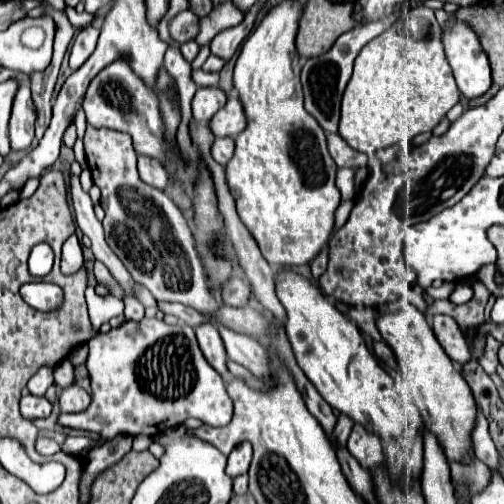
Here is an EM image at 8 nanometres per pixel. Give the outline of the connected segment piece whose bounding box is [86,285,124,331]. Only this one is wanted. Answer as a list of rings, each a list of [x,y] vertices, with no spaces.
[[[92,285],[86,289],[86,301],[88,301],[88,315],[90,315],[90,323],[92,323],[94,331],[98,331],[102,323],[124,313],[124,303],[120,299],[116,299],[112,295],[100,297],[94,293]]]

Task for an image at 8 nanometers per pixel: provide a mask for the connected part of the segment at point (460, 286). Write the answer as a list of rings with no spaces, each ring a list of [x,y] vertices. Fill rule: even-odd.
[[[458,281],[458,283],[454,285],[454,291],[452,291],[450,297],[448,297],[448,301],[454,303],[454,305],[464,305],[464,303],[468,303],[470,299],[472,299],[472,285],[466,283],[466,281]]]

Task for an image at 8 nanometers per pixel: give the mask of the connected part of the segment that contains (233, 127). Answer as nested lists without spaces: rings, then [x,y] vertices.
[[[230,97],[228,103],[208,123],[214,137],[236,137],[246,125],[246,115],[238,97]]]

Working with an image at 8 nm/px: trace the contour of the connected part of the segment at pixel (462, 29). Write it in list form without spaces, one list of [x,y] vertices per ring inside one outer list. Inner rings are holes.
[[[450,17],[448,31],[442,33],[442,39],[462,97],[476,99],[484,95],[492,85],[492,77],[488,57],[482,51],[476,33],[470,29],[470,25]]]

